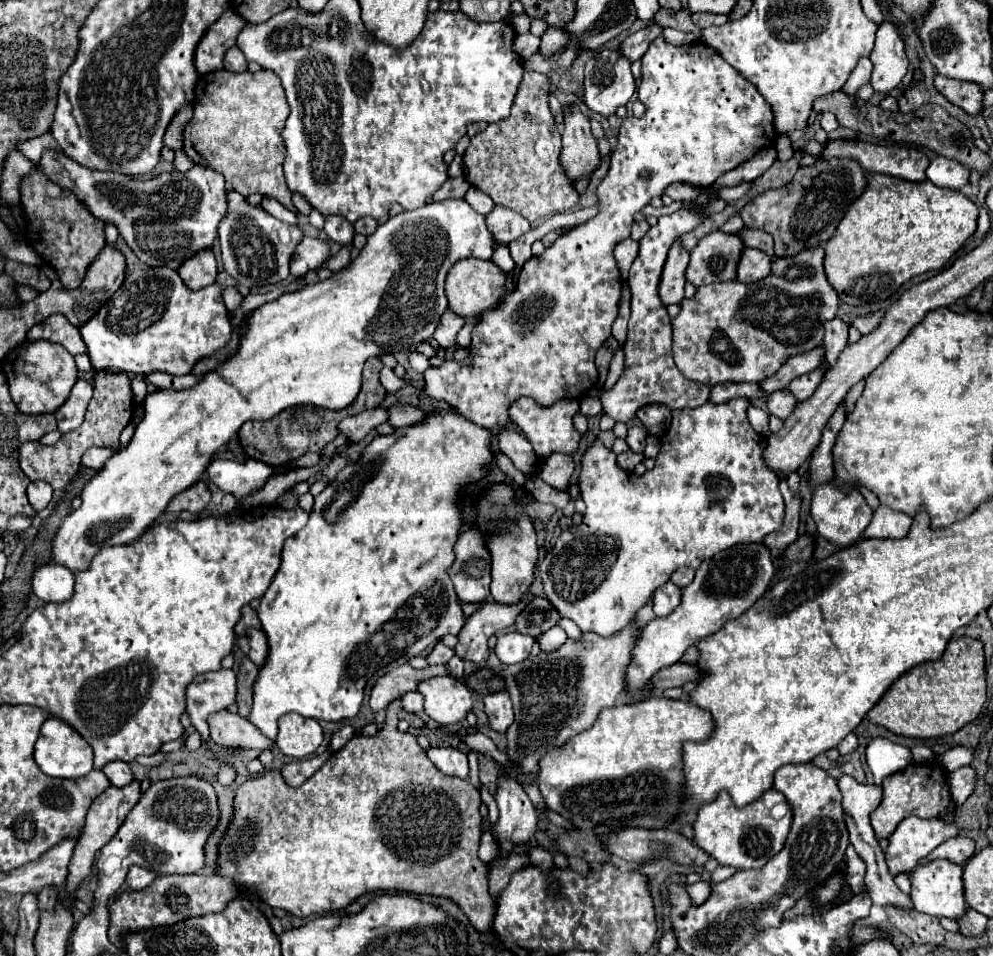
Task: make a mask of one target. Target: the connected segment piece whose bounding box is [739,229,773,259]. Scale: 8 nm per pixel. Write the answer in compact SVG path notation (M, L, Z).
M743 229L743 231L739 231L739 237L745 241L747 247L761 249L763 253L767 253L773 259L773 237L769 233L759 231L759 229Z

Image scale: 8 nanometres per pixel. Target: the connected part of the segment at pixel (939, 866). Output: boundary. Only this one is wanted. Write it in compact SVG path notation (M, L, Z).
M933 859L927 865L917 865L913 871L909 871L909 881L911 881L909 897L913 899L913 907L933 917L949 917L949 919L961 917L967 909L961 889L963 885L961 875L963 875L963 867L957 863L949 863L947 859Z

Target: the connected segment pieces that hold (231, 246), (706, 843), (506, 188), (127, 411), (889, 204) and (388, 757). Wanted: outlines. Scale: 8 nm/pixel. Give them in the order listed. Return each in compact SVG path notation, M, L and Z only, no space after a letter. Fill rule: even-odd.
M229 189L227 195L229 213L219 225L221 257L225 271L245 287L263 287L269 283L279 283L289 277L291 255L301 241L303 233L295 225L287 225L261 207L251 207L243 195Z
M771 789L765 791L753 803L745 807L735 807L727 793L717 793L717 797L711 803L703 803L697 809L695 821L691 823L695 833L693 841L711 857L715 857L721 865L731 865L735 869L763 867L765 861L769 861L781 851L791 827L791 813L787 813L781 819L771 817L771 807L781 801L785 801L785 797L779 791Z
M525 71L511 107L511 117L499 123L489 123L485 131L471 137L463 155L465 179L487 193L495 205L521 213L529 223L573 209L579 201L579 193L559 167L561 135L549 109L549 89L547 75Z
M97 371L93 375L93 399L87 407L85 421L81 427L63 433L61 439L53 445L41 445L39 441L29 441L19 447L19 465L23 473L31 481L47 481L53 489L65 487L71 477L81 467L81 457L89 447L107 447L111 451L119 451L119 435L123 427L129 423L133 411L133 391L131 391L131 377L121 371Z
M869 175L865 193L849 207L835 235L825 245L825 273L829 283L847 305L881 303L897 293L897 289L915 275L941 269L977 229L977 205L961 191L941 189L929 179L921 183L893 179L889 175Z
M401 699L391 701L391 707L387 709L389 717L383 725L383 729L377 733L377 737L365 737L365 735L355 735L343 749L335 751L329 761L309 779L305 781L301 787L289 787L285 783L285 779L281 777L279 771L267 771L263 777L259 779L249 779L245 781L235 795L235 819L219 847L219 873L223 877L233 879L235 883L241 883L243 887L247 887L247 891L251 895L259 895L259 899L263 899L265 903L269 903L271 907L281 907L287 913L295 915L295 917L309 917L309 915L323 915L329 911L339 911L345 909L347 905L351 905L357 897L365 895L365 893L373 893L373 891L395 891L395 893L413 893L413 895L431 895L431 897L443 897L449 899L453 903L459 905L459 909L465 911L465 915L469 917L471 925L479 931L479 933L487 933L495 937L493 931L493 917L495 917L495 901L489 897L487 891L487 865L483 861L479 861L477 857L477 849L479 849L479 839L481 839L481 813L479 813L479 805L481 805L481 795L477 791L475 785L471 785L467 779L457 779L451 775L441 773L427 757L425 749L417 743L417 737L413 733L401 733L397 731L397 721L399 721L399 711L401 711Z

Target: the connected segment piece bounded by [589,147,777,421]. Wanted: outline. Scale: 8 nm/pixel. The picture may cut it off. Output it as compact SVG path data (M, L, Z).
M775 147L759 151L753 159L745 161L741 167L735 167L733 171L727 171L713 183L713 187L699 189L699 197L691 201L683 201L683 207L671 215L665 215L659 219L655 227L647 231L647 235L639 241L639 255L631 265L629 271L629 289L631 289L631 319L629 319L629 333L627 341L623 345L625 349L625 371L619 377L619 381L611 389L603 387L591 387L589 397L597 397L603 403L603 411L613 417L615 421L629 421L635 417L637 409L649 403L661 403L669 409L685 409L685 407L699 407L709 399L709 387L697 381L685 379L677 365L673 363L671 355L671 319L667 315L665 305L657 297L657 283L661 279L661 269L667 259L667 251L673 245L677 237L683 233L693 231L693 227L701 225L707 215L703 215L699 209L711 203L717 197L717 189L721 187L735 187L745 181L753 181L759 175L763 175L777 159Z

